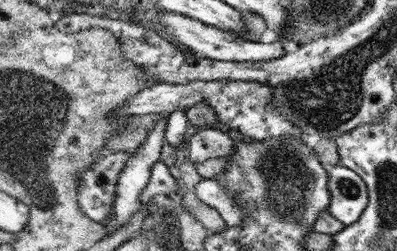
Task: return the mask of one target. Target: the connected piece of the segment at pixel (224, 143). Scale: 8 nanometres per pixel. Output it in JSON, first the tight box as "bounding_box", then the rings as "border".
{"bounding_box":[188,127,233,164],"border":[[[211,127],[200,128],[188,138],[189,160],[198,164],[229,156],[233,140],[227,133]]]}

